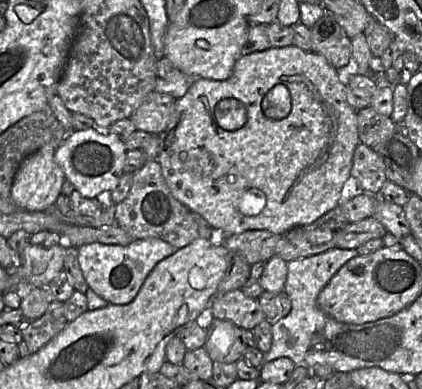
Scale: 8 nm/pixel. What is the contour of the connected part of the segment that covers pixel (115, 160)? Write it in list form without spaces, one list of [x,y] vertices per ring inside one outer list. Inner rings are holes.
[[[107,130],[71,131],[55,148],[54,158],[65,178],[86,198],[97,198],[103,191],[113,190],[124,174],[126,152],[124,142]]]

